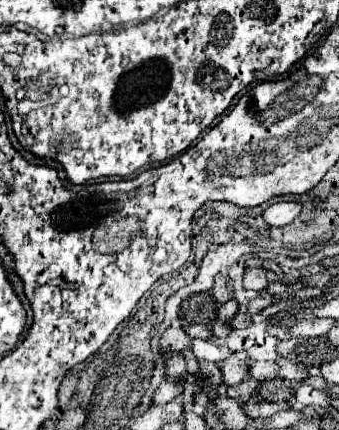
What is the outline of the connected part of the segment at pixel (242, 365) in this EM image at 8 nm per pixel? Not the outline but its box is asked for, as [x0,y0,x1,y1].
[222,352,250,386]

